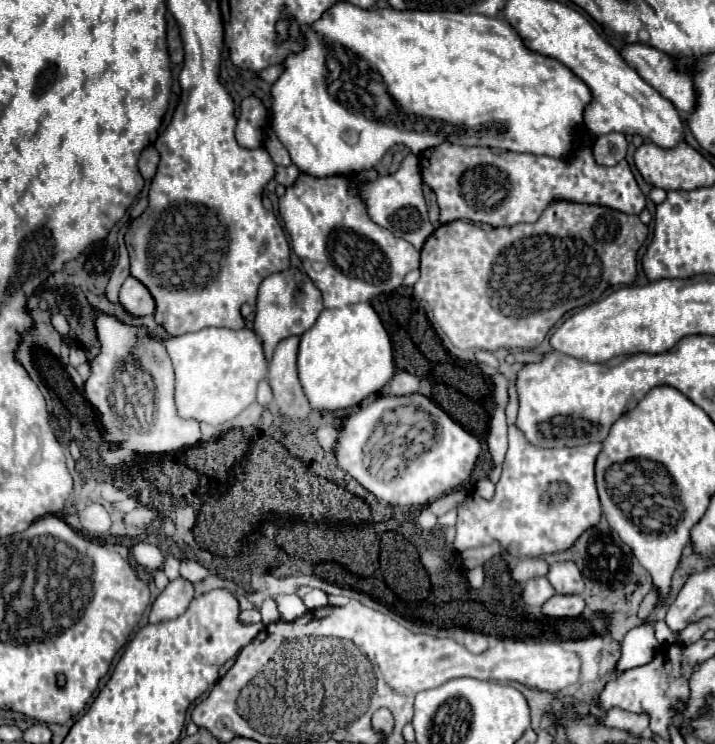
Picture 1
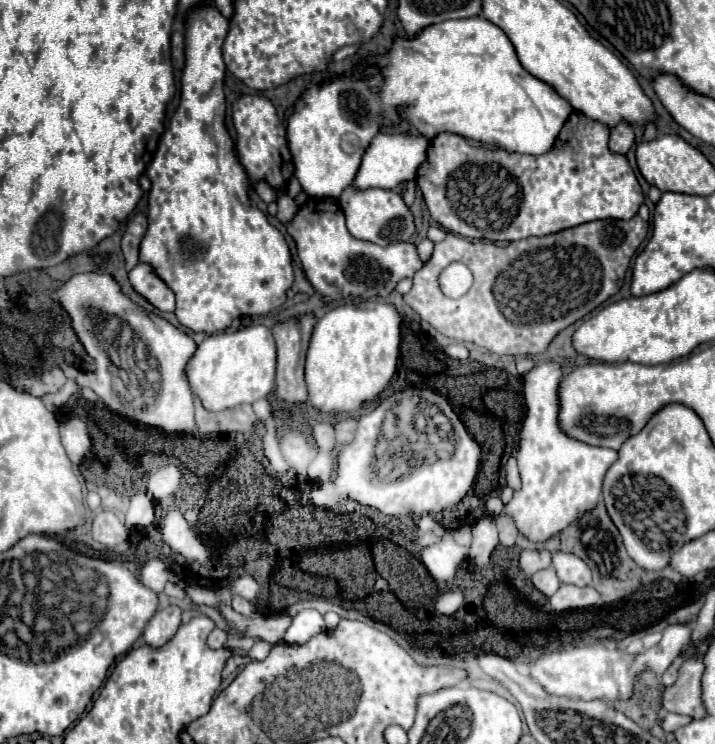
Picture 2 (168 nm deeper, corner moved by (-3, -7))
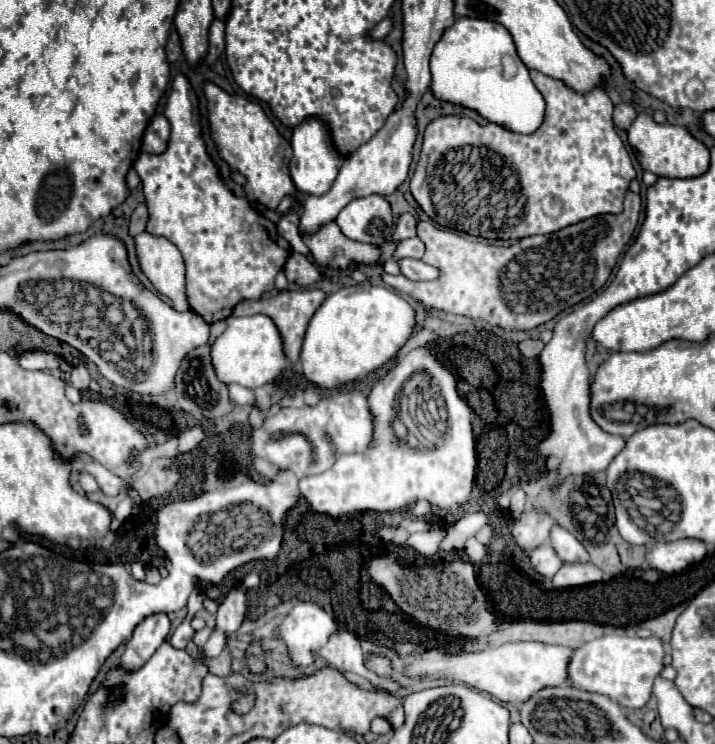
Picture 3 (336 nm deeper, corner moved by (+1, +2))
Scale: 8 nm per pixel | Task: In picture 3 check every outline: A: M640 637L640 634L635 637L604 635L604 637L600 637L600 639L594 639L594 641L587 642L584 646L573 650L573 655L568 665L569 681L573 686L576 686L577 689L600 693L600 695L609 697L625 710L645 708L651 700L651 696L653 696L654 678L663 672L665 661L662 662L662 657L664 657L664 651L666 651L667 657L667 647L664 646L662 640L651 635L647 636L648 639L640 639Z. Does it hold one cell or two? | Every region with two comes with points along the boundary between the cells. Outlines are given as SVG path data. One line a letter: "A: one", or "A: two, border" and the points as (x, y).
A: one

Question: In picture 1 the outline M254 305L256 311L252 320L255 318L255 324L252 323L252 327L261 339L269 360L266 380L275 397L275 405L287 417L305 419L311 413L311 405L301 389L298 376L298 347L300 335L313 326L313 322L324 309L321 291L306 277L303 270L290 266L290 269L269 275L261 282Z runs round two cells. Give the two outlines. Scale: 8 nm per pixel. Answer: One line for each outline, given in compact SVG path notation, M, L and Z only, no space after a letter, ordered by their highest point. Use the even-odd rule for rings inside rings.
M293 266L264 279L254 305L256 311L253 313L252 320L255 318L255 324L252 323L252 327L263 343L267 360L272 358L279 341L292 335L303 335L310 326L313 326L313 322L324 309L321 291L313 285L309 277L306 277L303 270Z
M292 335L279 341L268 362L266 380L270 385L275 405L279 411L293 419L305 419L311 413L311 405L301 389L297 356L300 336Z

